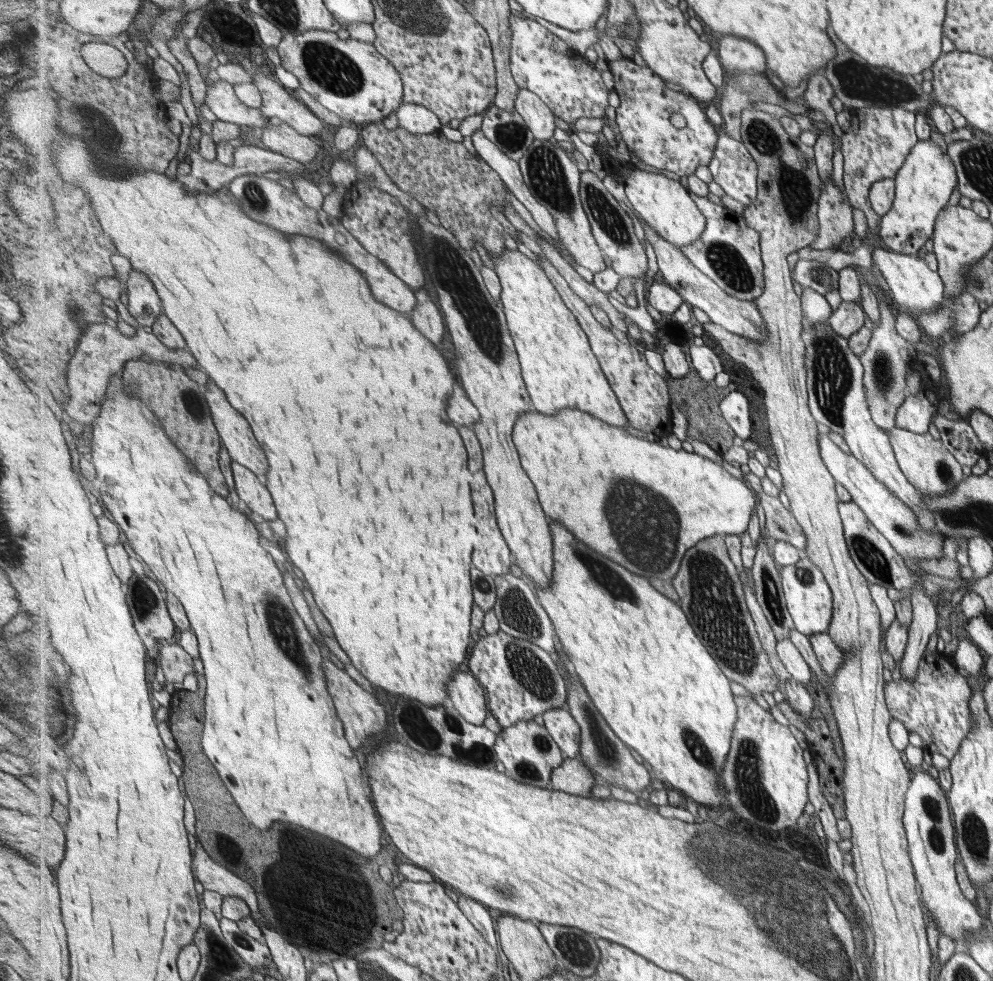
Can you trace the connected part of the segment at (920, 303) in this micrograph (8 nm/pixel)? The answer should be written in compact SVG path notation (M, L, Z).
M881 245L874 249L871 253L873 262L881 271L881 276L888 284L891 294L890 300L893 302L896 310L904 310L906 312L934 312L943 302L944 283L940 279L940 275L931 271L923 259L919 259L916 254L905 254L901 252L893 252L882 249Z

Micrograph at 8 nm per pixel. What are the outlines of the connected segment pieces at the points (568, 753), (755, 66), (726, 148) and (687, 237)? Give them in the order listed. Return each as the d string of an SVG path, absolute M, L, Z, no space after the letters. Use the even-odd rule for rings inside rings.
M566 707L553 709L543 714L544 725L560 745L564 758L580 757L582 730L575 717Z
M723 35L719 40L718 55L727 72L765 74L768 70L765 51L740 36Z
M722 125L717 128L720 139L716 155L708 166L714 182L723 188L725 194L745 206L757 200L759 168L757 162L741 140L729 136Z
M637 168L625 174L624 182L625 186L622 190L633 209L650 224L650 227L661 238L672 242L680 249L700 240L706 229L706 216L683 183Z

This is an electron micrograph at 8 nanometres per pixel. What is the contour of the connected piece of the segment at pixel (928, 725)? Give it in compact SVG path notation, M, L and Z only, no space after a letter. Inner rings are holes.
M941 649L923 651L916 676L912 680L899 679L897 683L885 683L885 700L892 717L903 724L908 732L914 732L923 740L927 752L939 752L950 759L959 750L965 735L972 730L971 711L967 708L969 686L963 676L955 672L953 659Z

